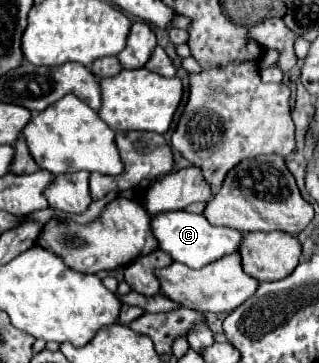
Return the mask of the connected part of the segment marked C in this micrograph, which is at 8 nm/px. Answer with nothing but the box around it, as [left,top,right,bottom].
[149,211,241,269]

